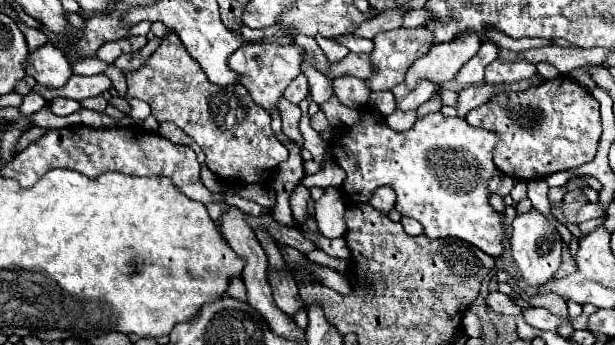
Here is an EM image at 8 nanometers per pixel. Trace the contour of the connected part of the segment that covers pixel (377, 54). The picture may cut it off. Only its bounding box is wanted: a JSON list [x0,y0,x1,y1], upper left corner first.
[366,26,434,90]

